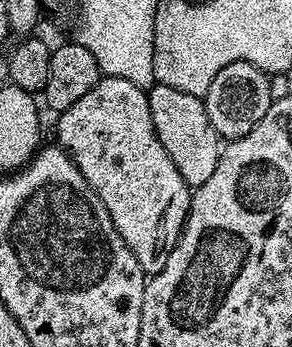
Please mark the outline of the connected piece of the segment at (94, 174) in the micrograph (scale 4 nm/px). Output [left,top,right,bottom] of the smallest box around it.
[55,76,190,274]

